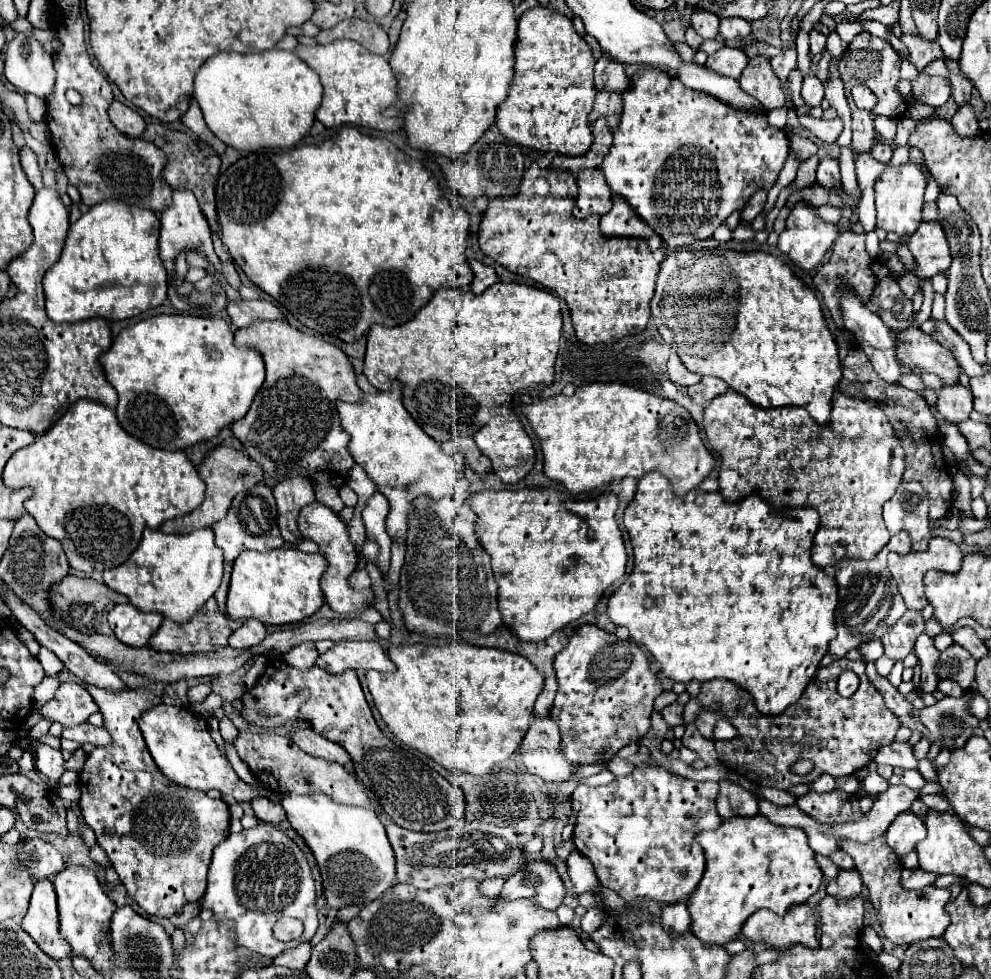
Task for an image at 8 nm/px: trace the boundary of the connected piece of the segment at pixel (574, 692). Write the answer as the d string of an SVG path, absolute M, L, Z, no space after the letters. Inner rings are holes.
M582 625L574 631L568 645L556 655L554 671L558 677L558 695L552 707L552 719L560 729L560 749L568 761L576 765L606 763L624 745L640 741L650 729L650 713L654 699L662 693L660 679L650 671L642 649L632 641L618 641L614 633L602 631L596 625Z

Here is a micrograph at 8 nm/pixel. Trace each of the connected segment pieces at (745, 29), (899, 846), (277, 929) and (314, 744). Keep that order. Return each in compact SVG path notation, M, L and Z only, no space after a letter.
M728 17L720 21L720 35L724 39L736 39L736 37L748 37L752 33L752 27L748 21L738 17Z
M912 811L900 813L886 831L886 843L898 857L910 853L916 847L916 843L922 841L924 837L926 837L926 825Z
M280 917L272 929L274 937L278 941L292 941L292 939L298 939L302 935L302 923L298 919L292 919L292 917Z
M312 729L296 731L296 733L292 735L292 741L294 741L302 751L306 751L306 753L312 755L312 757L328 759L328 761L332 761L332 763L338 763L338 765L344 765L344 767L352 769L352 759L348 757L348 753L346 753L340 745L336 745L336 743L320 737L318 733L314 733Z

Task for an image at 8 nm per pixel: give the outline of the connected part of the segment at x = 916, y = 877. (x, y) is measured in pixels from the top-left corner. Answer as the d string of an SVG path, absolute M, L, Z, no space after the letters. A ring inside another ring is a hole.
M902 869L900 871L900 881L904 885L904 889L924 889L928 885L932 885L936 881L938 875L934 873L926 873L922 869L916 869L916 871L908 871L908 869Z

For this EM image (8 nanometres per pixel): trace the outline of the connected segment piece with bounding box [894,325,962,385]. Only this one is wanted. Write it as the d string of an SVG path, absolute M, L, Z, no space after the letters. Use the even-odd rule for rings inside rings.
M914 325L894 333L898 343L896 357L902 361L902 367L906 371L922 369L924 373L938 375L944 385L960 383L960 363L952 355L952 351L944 349L934 337L926 335L924 331L920 331L920 327Z

